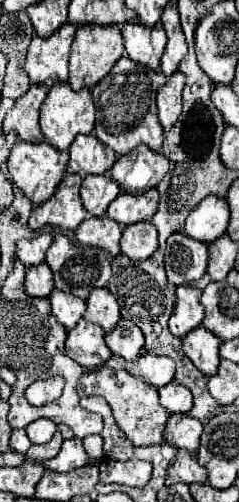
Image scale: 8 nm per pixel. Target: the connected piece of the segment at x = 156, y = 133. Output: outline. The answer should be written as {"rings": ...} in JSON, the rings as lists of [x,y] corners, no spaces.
{"rings":[[[127,56],[119,58],[119,62],[113,66],[111,74],[103,78],[97,86],[91,88],[93,102],[97,108],[97,120],[95,120],[95,136],[101,144],[115,150],[119,156],[129,154],[135,146],[147,144],[151,150],[161,152],[163,144],[163,128],[157,120],[157,104],[155,96],[157,90],[165,84],[165,76],[161,72],[155,72],[147,66],[141,66]]]}

